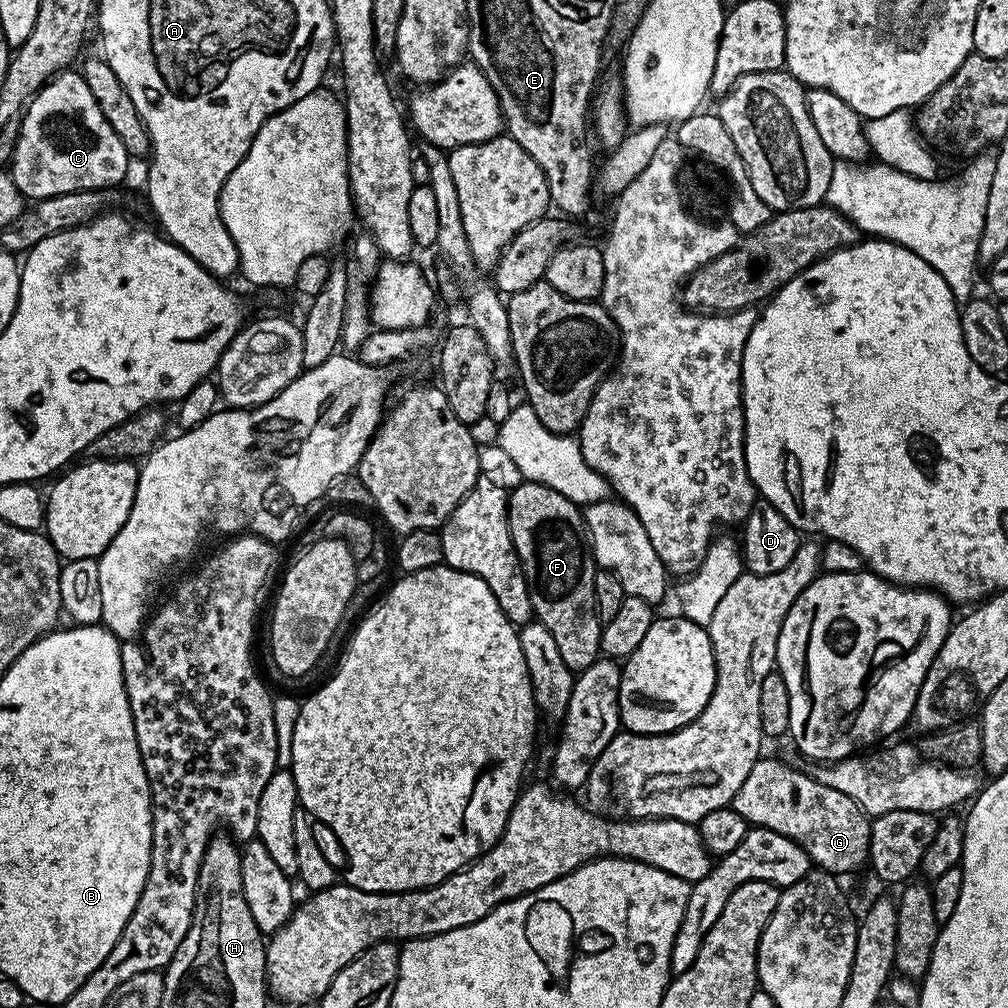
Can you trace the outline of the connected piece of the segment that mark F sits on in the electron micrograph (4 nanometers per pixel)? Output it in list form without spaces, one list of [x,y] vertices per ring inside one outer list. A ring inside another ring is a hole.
[[[523,482],[508,493],[508,521],[514,550],[520,559],[524,577],[528,580],[532,615],[539,624],[546,626],[546,630],[550,630],[550,634],[554,634],[554,642],[562,653],[566,666],[570,666],[573,673],[579,674],[583,668],[590,666],[602,656],[600,651],[602,621],[600,615],[596,613],[594,598],[594,578],[598,565],[592,558],[592,549],[586,539],[583,511],[550,486]]]

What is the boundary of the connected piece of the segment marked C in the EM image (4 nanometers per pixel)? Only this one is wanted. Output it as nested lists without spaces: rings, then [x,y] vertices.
[[[65,70],[43,84],[24,109],[18,138],[12,151],[10,175],[14,187],[29,201],[35,202],[54,198],[54,194],[116,188],[128,172],[128,163],[130,157],[126,146],[122,146],[122,138],[114,134],[114,126],[110,126],[110,122],[106,122],[106,117],[102,115],[102,110],[98,110],[98,102],[94,94],[90,94],[90,86],[86,86],[83,75],[76,70]]]

